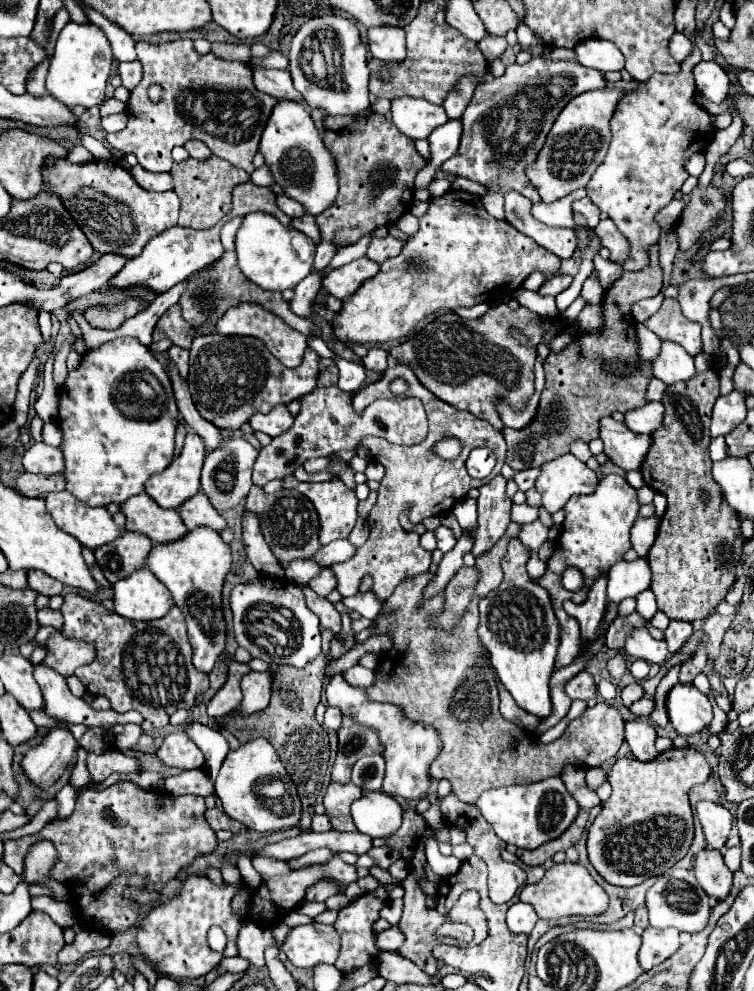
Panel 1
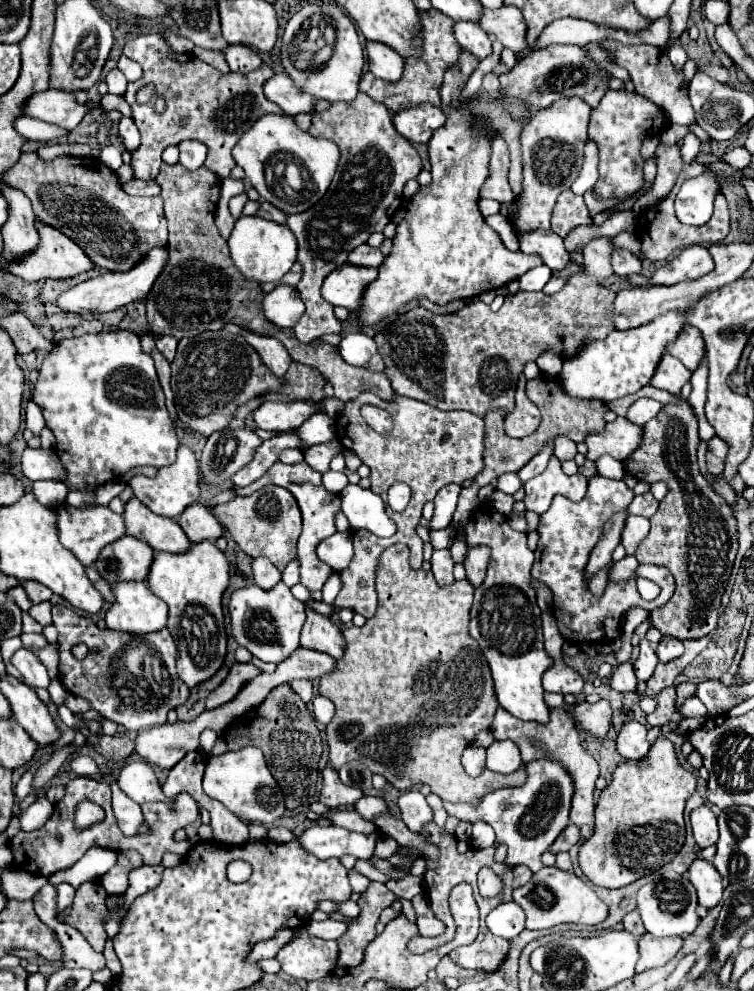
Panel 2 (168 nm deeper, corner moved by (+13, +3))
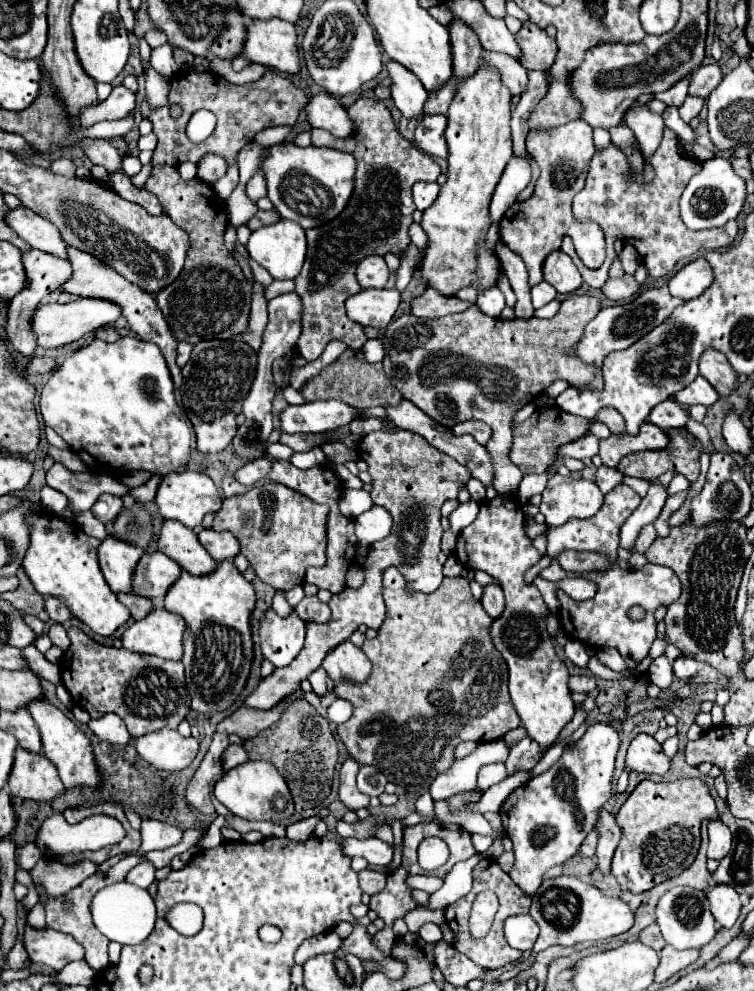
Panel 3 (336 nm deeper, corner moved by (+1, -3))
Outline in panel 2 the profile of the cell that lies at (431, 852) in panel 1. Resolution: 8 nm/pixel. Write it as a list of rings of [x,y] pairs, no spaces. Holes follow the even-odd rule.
[[[411,789],[403,793],[399,797],[399,809],[401,809],[403,823],[415,833],[419,833],[425,825],[433,821],[433,809],[427,805],[425,795],[421,795],[421,791]]]

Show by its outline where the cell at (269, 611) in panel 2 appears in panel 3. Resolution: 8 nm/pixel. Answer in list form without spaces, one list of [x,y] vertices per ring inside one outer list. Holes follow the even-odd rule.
[[[269,609],[261,621],[259,637],[263,657],[275,667],[287,667],[303,649],[305,625],[295,611],[283,619],[273,609]]]

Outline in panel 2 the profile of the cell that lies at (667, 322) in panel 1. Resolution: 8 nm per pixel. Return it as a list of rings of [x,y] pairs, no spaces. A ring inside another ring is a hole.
[[[687,325],[687,329],[679,331],[679,337],[675,341],[667,343],[667,353],[677,357],[689,371],[695,371],[705,353],[701,333],[695,327]]]

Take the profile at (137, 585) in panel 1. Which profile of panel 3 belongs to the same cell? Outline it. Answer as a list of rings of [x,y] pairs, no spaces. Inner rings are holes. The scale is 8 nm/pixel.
[[[157,607],[145,619],[127,627],[121,641],[123,647],[133,653],[181,661],[183,633],[185,633],[183,617]]]

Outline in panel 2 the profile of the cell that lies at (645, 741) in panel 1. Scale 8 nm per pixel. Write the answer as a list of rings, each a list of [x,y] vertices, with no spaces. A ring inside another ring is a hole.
[[[627,721],[617,735],[617,751],[625,759],[631,759],[631,761],[645,757],[651,747],[649,741],[645,739],[645,735],[647,735],[645,725],[641,725],[637,721]]]

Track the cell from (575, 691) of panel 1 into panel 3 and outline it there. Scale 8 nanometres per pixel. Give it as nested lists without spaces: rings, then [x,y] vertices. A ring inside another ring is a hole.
[[[575,675],[569,679],[569,689],[573,693],[591,693],[597,687],[595,677],[587,677],[587,675]]]

